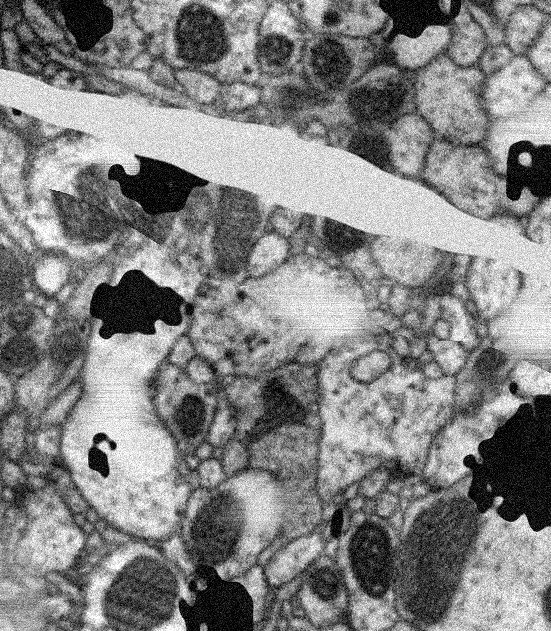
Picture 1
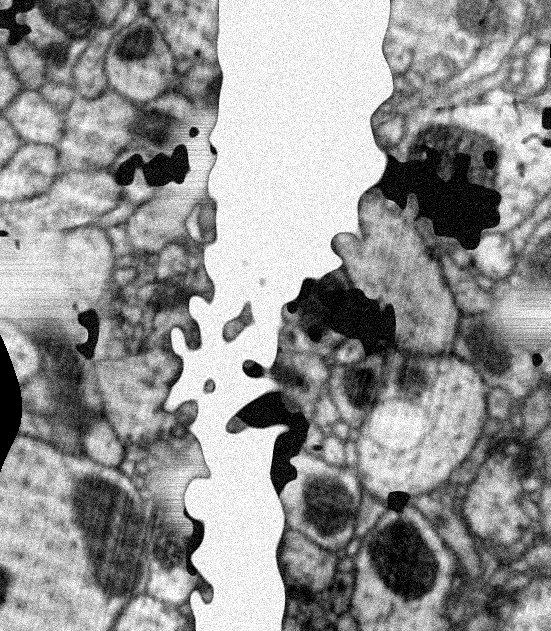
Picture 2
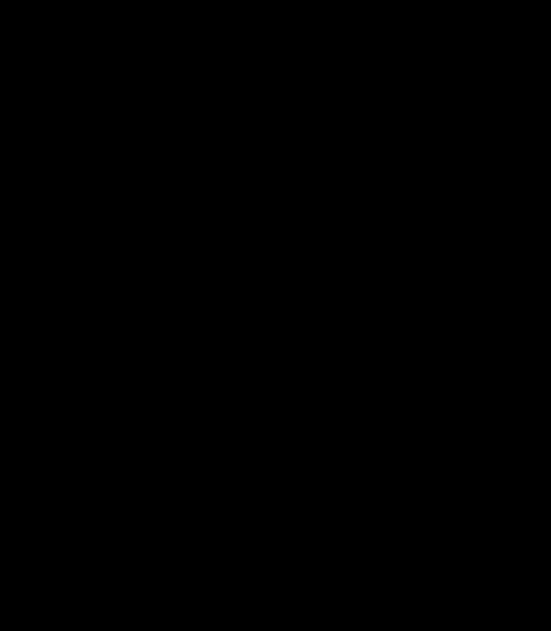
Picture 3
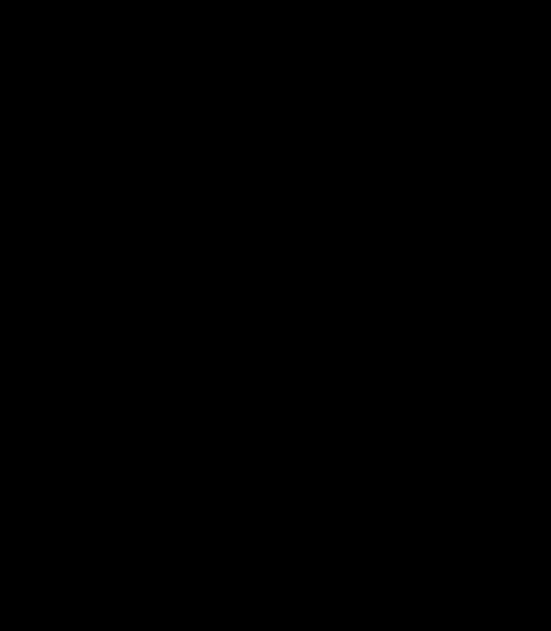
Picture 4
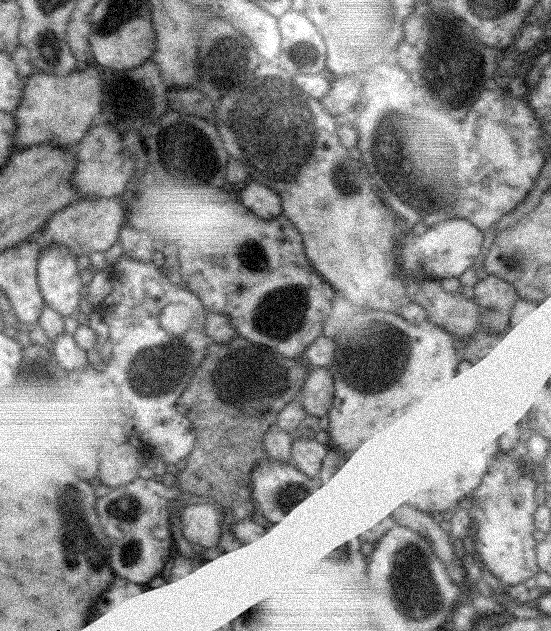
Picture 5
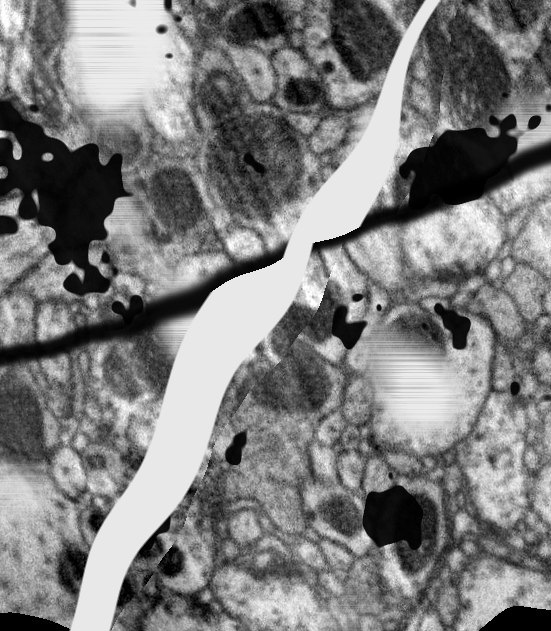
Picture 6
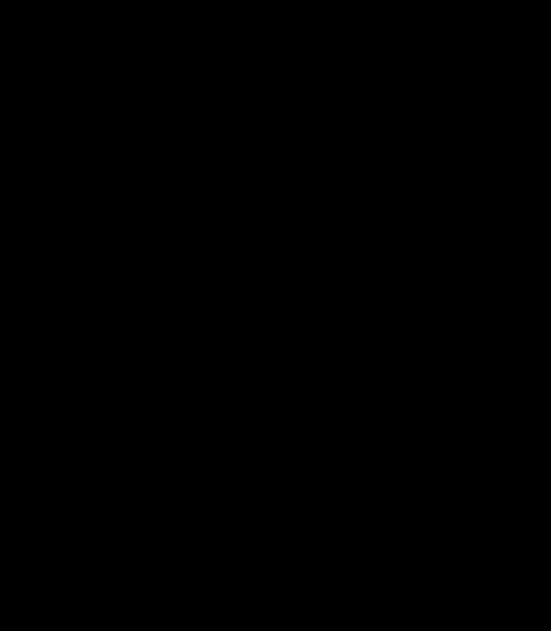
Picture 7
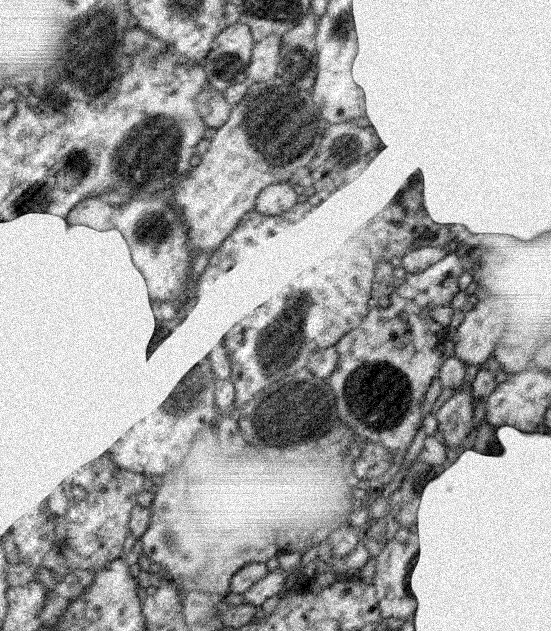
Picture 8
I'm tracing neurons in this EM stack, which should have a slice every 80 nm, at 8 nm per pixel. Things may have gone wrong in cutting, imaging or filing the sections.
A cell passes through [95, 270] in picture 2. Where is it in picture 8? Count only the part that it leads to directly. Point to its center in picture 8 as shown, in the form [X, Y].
[482, 328]

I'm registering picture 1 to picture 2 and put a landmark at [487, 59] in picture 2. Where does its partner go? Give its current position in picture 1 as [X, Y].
[65, 43]

